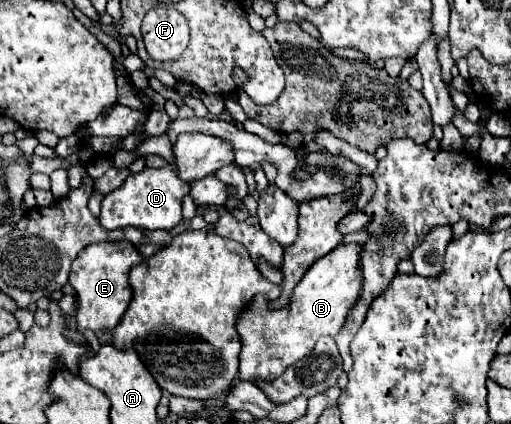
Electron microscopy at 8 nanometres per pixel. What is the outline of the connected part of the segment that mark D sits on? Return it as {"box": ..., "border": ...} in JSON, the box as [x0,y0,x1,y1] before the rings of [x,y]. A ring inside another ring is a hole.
{"box":[100,164,190,230],"border":[[[172,164],[164,168],[146,168],[138,174],[130,174],[120,188],[104,196],[100,224],[106,230],[118,230],[126,226],[142,230],[172,230],[182,220],[182,198],[190,192],[190,182],[180,180],[172,172]]]}

